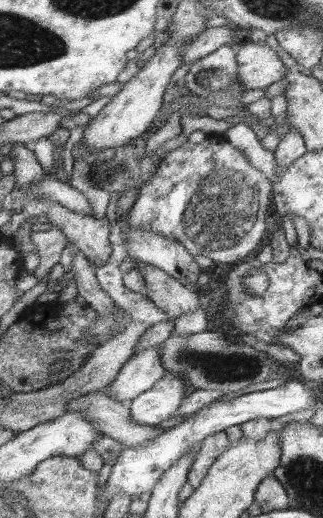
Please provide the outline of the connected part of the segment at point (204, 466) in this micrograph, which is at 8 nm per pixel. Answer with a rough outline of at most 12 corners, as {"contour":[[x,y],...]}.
{"contour":[[225,431],[206,437],[188,471],[202,484],[214,461],[230,446]]}

